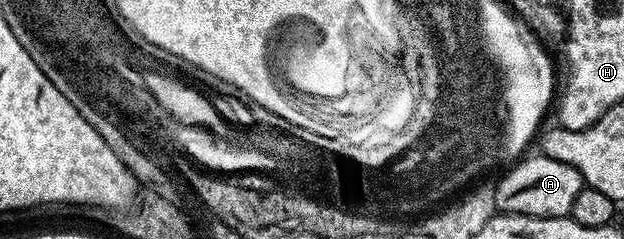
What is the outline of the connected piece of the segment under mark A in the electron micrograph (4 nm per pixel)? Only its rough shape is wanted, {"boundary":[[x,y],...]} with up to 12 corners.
{"boundary":[[526,155],[495,184],[501,212],[569,216],[579,170]]}

